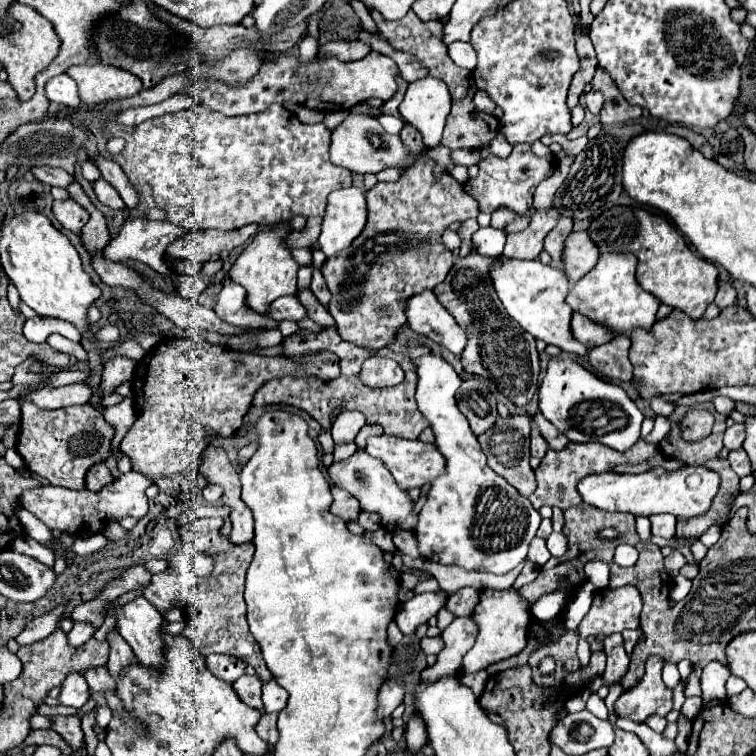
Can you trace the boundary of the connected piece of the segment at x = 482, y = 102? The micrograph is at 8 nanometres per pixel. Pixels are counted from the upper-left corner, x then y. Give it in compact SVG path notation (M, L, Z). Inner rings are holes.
M480 89L474 95L474 105L476 105L478 111L484 111L484 113L492 113L494 111L494 101Z

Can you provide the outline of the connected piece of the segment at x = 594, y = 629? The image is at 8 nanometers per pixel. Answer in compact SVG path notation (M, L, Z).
M626 585L618 589L598 589L592 607L580 623L582 637L604 639L624 629L638 629L642 611L642 597L636 587Z

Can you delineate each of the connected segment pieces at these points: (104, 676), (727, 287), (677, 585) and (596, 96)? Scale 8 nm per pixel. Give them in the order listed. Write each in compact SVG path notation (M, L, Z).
M104 667L90 669L90 673L84 673L88 685L96 693L106 693L106 691L116 691L116 681L106 673Z
M718 283L718 297L714 299L714 303L724 309L724 307L730 307L736 303L736 289L730 285L730 283Z
M678 575L678 577L674 579L674 587L672 587L672 591L670 591L670 597L676 599L676 601L682 601L682 599L688 595L690 587L692 587L692 581L690 581L688 577L684 577L684 575Z
M588 91L588 93L586 93L586 105L588 105L588 109L590 109L594 115L598 115L600 109L602 109L602 105L604 105L602 93L600 93L600 91Z

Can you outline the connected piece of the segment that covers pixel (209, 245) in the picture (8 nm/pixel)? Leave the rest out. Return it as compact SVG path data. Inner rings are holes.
M244 225L232 231L218 231L218 229L202 229L202 231L188 231L178 237L176 243L168 245L166 255L170 259L188 259L188 261L210 261L212 255L222 251L232 251L246 243L258 231L258 225Z

